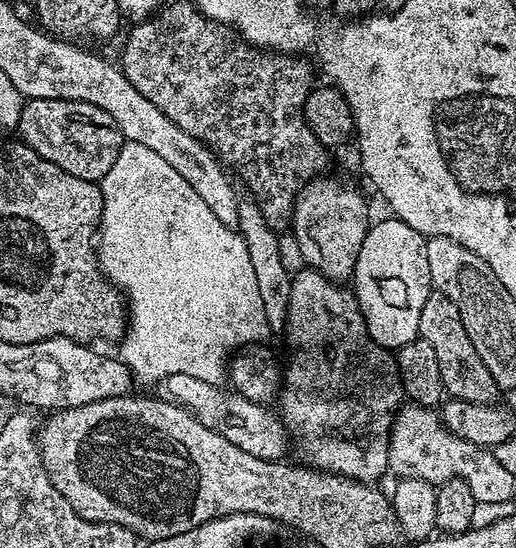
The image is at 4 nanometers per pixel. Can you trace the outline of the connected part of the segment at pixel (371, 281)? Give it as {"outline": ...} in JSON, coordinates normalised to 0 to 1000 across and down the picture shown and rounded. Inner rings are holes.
{"outline":[[[750,392],[744,403],[729,401],[707,429],[707,443],[700,447],[700,465],[688,482],[684,533],[700,575],[707,582],[707,597],[715,611],[740,637],[769,641],[785,626],[802,622],[812,613],[816,589],[816,560],[824,560],[824,546],[839,531],[831,502],[831,465],[828,464],[828,434],[800,422],[793,407],[773,401],[764,392]]]}

